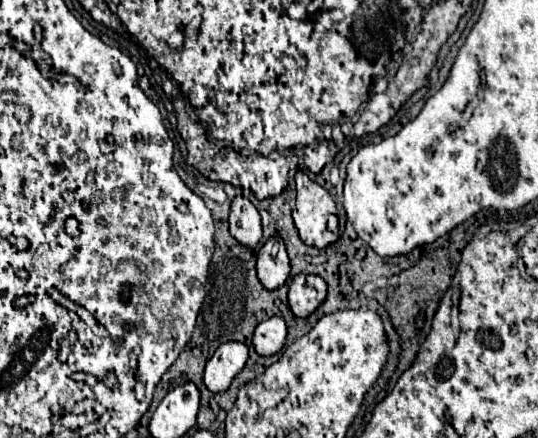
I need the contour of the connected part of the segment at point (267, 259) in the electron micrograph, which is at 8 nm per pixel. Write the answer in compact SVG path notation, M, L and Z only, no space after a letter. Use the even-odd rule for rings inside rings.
M270 238L258 252L258 278L262 282L262 286L266 286L268 290L276 290L280 288L290 274L290 260L286 254L286 246L280 238ZM274 244L280 246L278 254L272 256L272 248Z

